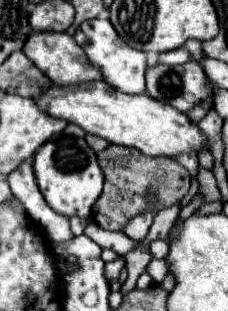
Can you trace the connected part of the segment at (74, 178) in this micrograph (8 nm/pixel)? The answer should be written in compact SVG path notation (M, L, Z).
M58 135L44 143L40 151L36 151L34 175L46 203L64 217L88 217L92 205L102 193L104 183L104 175L96 161L96 153L88 147L84 139L76 139L70 135Z

